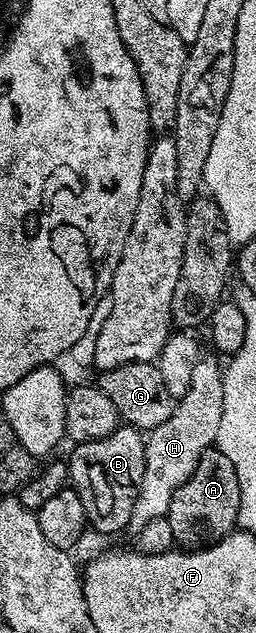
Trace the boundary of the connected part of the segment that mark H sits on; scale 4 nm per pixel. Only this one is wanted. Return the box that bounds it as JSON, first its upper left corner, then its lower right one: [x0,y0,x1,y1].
[128,359,223,534]

